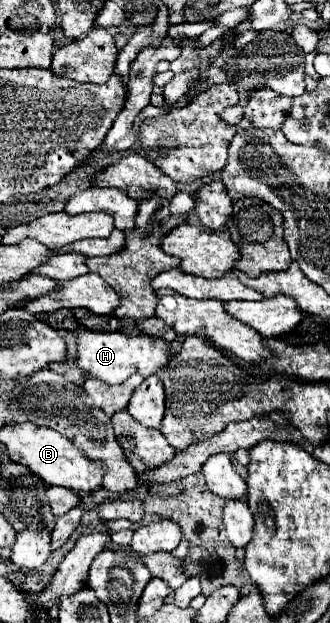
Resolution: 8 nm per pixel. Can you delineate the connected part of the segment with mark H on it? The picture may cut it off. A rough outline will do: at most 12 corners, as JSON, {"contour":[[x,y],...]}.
{"contour":[[76,331],[74,363],[108,385],[148,377],[168,343],[124,331]]}

